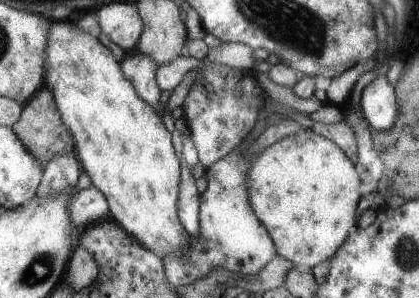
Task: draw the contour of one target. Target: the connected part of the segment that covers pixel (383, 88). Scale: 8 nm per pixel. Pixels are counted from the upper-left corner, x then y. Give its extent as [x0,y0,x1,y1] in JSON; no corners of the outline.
[361,75,398,131]

